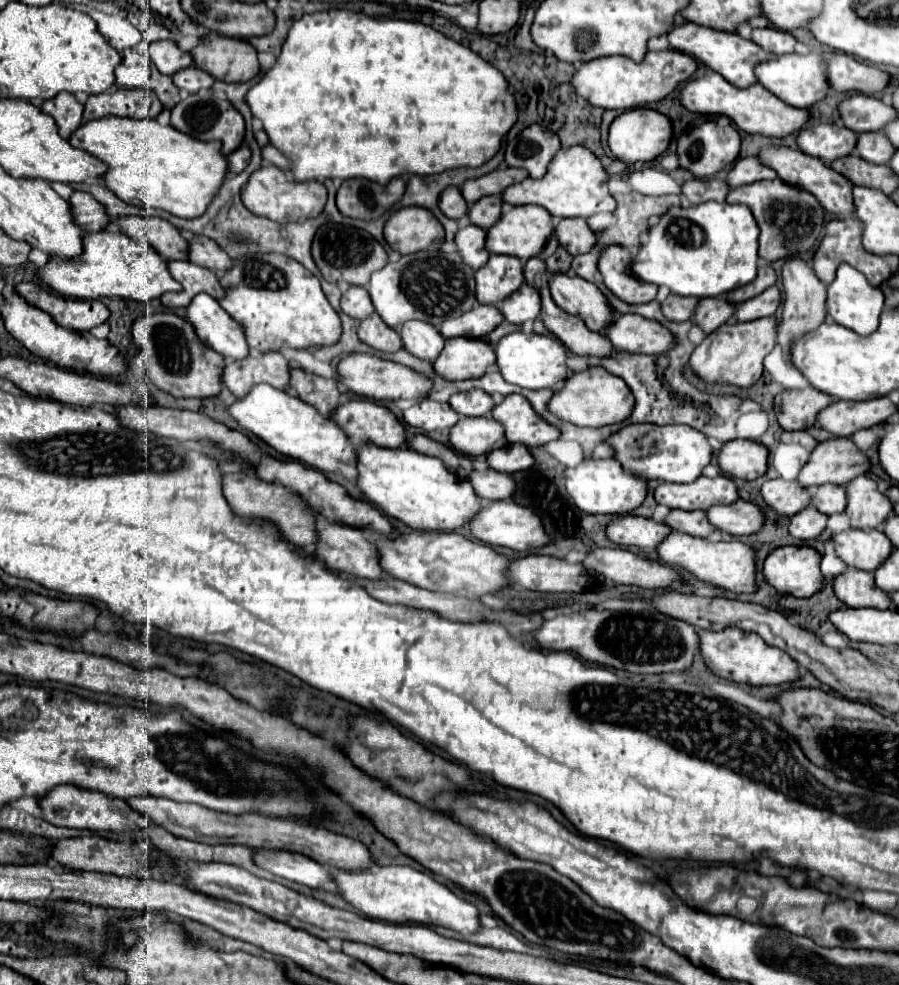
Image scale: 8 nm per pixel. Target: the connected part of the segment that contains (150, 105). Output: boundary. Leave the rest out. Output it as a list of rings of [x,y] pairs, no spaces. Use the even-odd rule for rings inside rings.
[[[118,88],[112,94],[102,92],[88,96],[84,104],[84,120],[96,120],[106,114],[128,116],[128,118],[156,118],[162,110],[158,96],[144,88]]]

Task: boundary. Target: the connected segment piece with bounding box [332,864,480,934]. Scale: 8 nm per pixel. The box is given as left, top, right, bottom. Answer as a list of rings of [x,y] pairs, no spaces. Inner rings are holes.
[[[372,866],[368,872],[332,872],[342,896],[362,914],[374,920],[386,922],[416,922],[450,928],[456,932],[478,932],[480,916],[474,904],[458,898],[444,884],[438,884],[432,876],[418,872],[410,866]]]

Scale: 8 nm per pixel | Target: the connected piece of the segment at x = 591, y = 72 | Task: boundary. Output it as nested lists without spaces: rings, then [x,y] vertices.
[[[676,50],[646,52],[642,62],[634,62],[626,56],[604,56],[584,62],[570,78],[570,86],[574,88],[576,96],[582,96],[592,106],[604,110],[630,110],[662,100],[680,82],[688,80],[694,74],[694,70],[696,70],[694,58]]]

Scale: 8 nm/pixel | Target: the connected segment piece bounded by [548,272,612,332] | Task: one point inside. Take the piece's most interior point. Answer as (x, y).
(577, 296)

